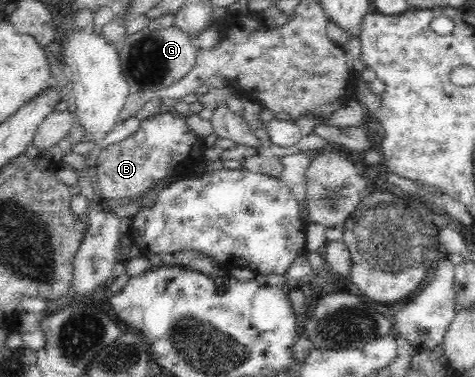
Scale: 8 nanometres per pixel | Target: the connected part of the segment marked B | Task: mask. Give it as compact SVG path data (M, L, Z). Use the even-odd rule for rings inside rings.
M168 112L155 114L141 122L135 133L107 145L98 153L94 165L97 194L105 202L118 202L143 194L164 177L181 179L192 175L204 161L205 149L203 137L191 132L183 117L174 117Z

